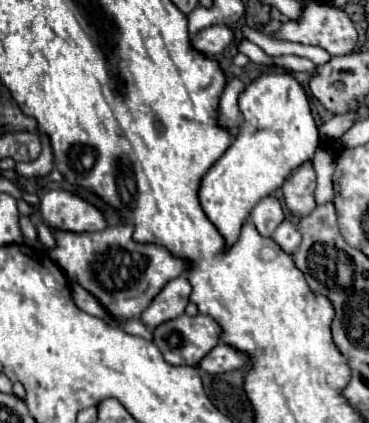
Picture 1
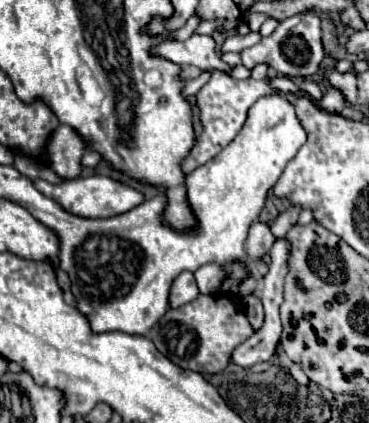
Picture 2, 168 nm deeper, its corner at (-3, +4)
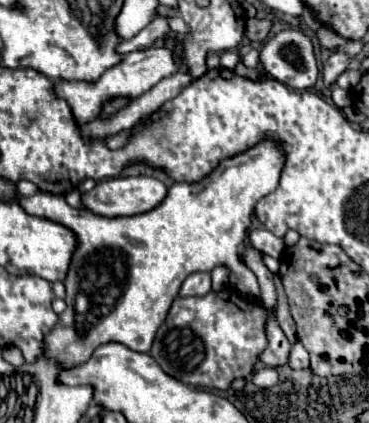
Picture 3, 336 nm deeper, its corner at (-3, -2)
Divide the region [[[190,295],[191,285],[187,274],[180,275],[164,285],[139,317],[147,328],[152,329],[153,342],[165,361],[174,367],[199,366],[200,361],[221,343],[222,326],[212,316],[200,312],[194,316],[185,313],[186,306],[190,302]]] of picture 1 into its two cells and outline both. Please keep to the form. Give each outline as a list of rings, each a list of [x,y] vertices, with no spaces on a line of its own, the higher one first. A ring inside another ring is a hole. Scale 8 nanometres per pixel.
[[[187,274],[180,275],[172,281],[168,281],[160,293],[156,294],[149,307],[141,313],[139,320],[149,329],[164,324],[184,314],[186,306],[190,302],[191,285]]]
[[[184,312],[180,317],[165,321],[164,324],[158,325],[152,329],[153,342],[156,348],[164,356],[165,361],[174,367],[177,366],[199,366],[200,361],[221,343],[221,335],[223,333],[215,319],[210,315],[198,312],[194,316],[190,316]]]

